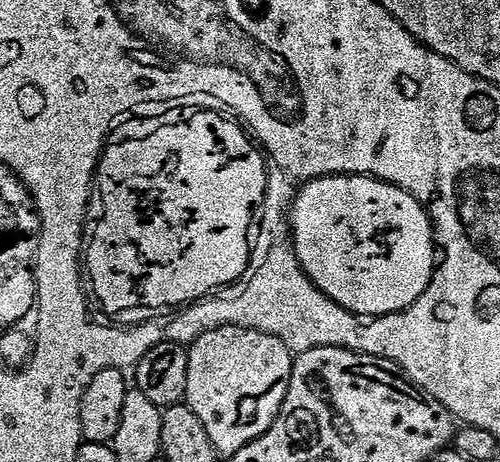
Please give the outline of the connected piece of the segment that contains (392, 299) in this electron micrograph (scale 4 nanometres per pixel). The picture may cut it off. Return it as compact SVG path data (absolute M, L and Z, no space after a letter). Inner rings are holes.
M322 176L310 180L295 193L288 223L297 260L309 271L313 284L339 304L358 309L359 314L388 313L408 306L434 278L438 261L436 229L425 205L394 184L370 176Z

